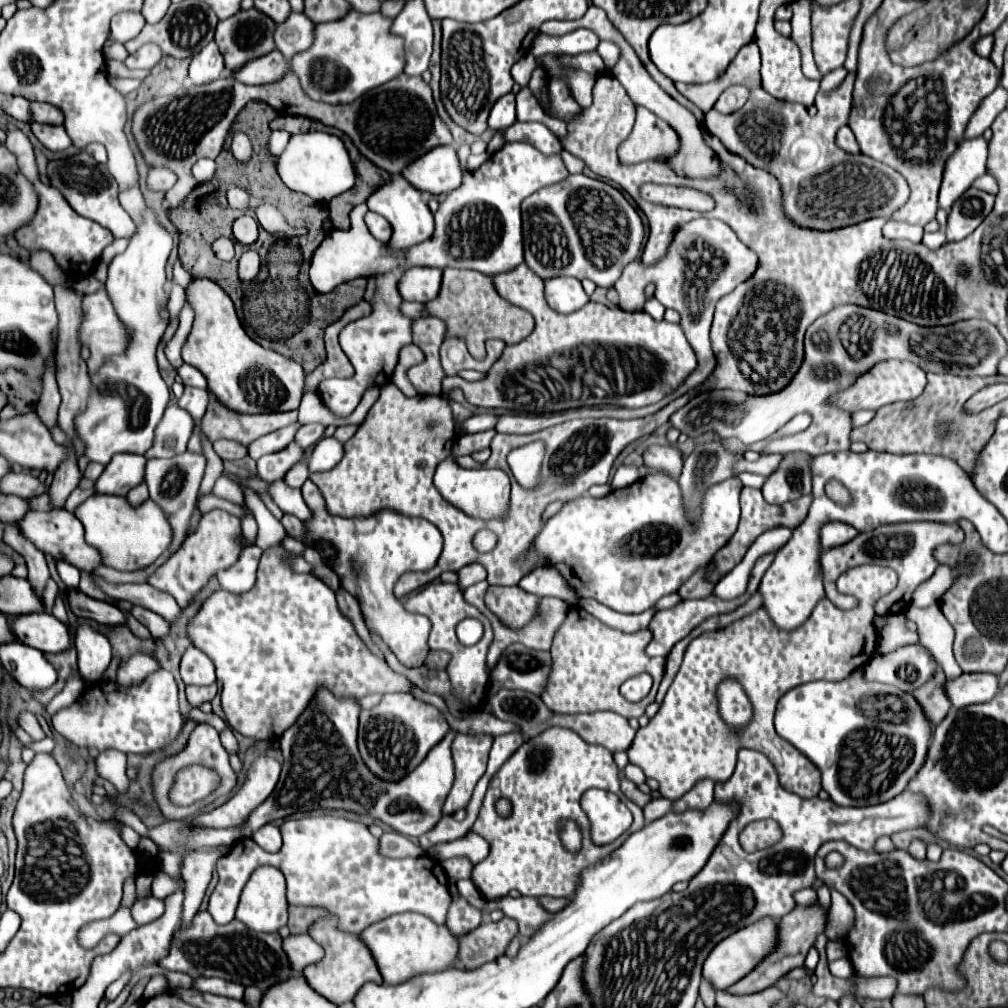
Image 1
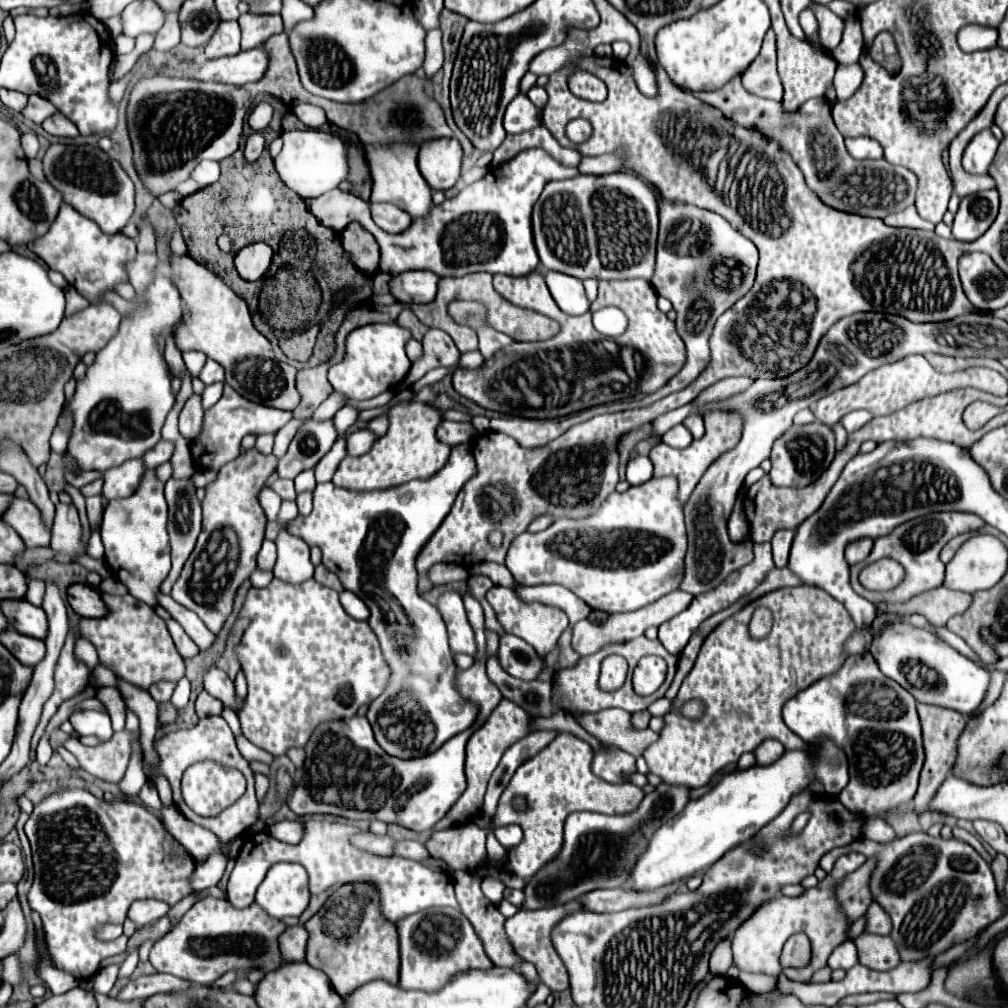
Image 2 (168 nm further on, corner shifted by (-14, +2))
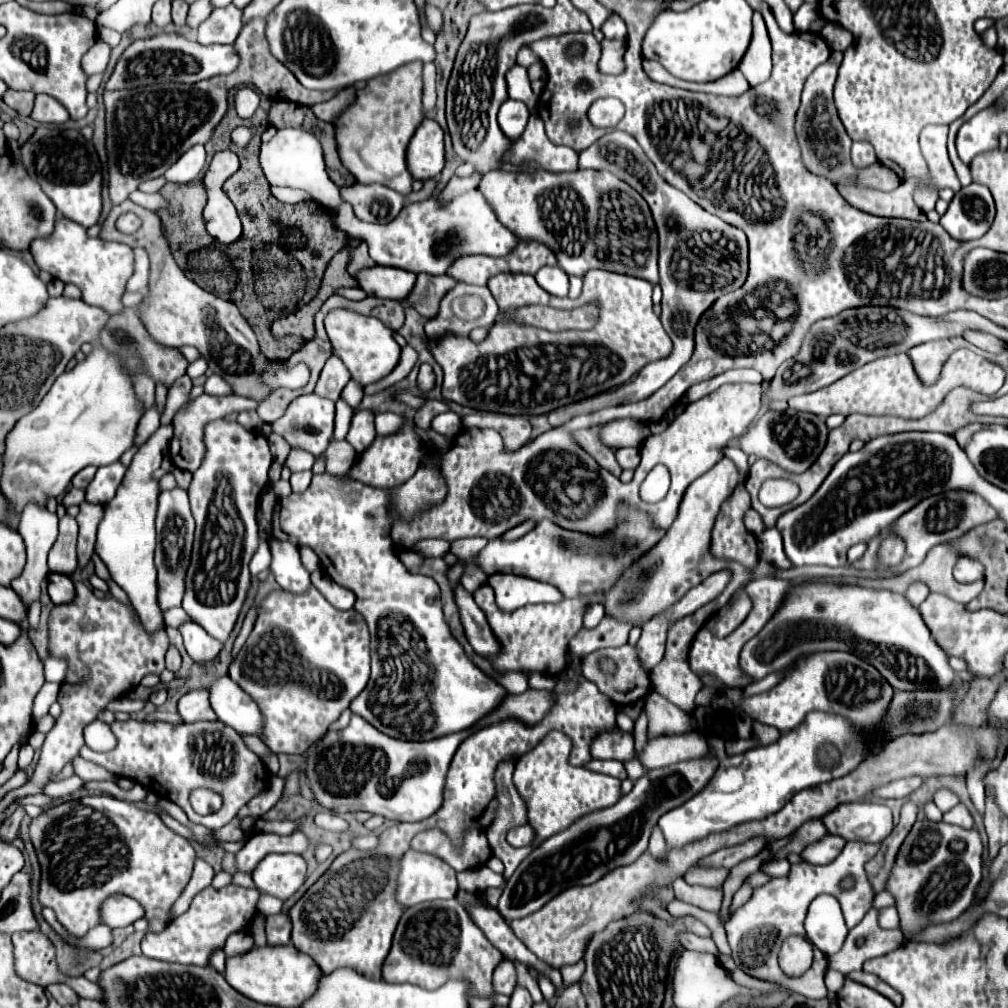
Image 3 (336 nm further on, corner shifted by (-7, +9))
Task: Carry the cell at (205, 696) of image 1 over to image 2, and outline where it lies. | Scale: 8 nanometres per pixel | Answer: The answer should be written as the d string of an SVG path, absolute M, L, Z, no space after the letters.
M202 691L196 699L196 715L202 717L210 717L210 715L220 715L222 713L222 703L218 699L214 699L210 693Z

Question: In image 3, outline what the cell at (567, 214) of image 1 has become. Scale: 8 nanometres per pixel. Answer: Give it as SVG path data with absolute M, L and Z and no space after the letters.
M491 170L481 178L479 188L483 188L485 198L491 200L491 206L495 206L495 214L499 214L499 220L505 226L511 226L511 230L515 230L515 234L525 240L525 242L539 242L545 244L557 258L557 264L569 274L569 276L585 276L585 272L589 272L591 268L601 268L601 270L609 270L609 272L621 272L621 274L629 274L629 276L637 276L643 280L649 280L651 284L657 284L659 274L657 274L657 232L655 232L655 224L651 218L651 210L647 206L647 202L643 200L643 196L637 194L635 188L631 188L627 182L623 182L621 178L617 178L613 172L609 170L575 170L575 172L549 172L549 170L535 170L531 174L527 172L507 172L507 170Z

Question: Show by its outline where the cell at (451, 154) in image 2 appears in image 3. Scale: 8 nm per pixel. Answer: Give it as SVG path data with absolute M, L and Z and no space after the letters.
M423 118L407 148L407 166L415 180L437 178L445 168L443 130L435 120Z

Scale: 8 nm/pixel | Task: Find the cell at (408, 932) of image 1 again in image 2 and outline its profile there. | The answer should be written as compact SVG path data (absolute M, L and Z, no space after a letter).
M432 907L420 913L414 913L398 921L400 935L400 989L420 989L420 991L438 991L450 981L456 973L468 969L490 969L494 963L486 957L482 941L474 933L474 927L460 909L450 907Z

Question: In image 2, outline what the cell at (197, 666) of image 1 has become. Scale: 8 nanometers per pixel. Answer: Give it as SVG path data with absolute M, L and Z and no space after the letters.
M212 667L206 675L204 675L204 689L216 697L218 701L222 701L224 709L232 709L234 713L238 713L238 709L242 709L244 699L240 699L236 695L234 683L232 679L218 667Z

